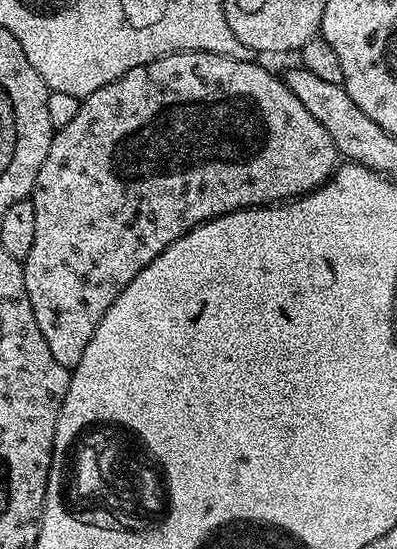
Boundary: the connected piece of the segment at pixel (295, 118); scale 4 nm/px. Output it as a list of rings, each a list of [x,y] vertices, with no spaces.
[[[201,50],[167,54],[145,66],[130,68],[130,72],[118,76],[118,80],[98,88],[98,92],[90,92],[90,96],[82,99],[78,116],[53,133],[50,152],[46,152],[42,168],[38,168],[30,195],[30,201],[34,204],[34,245],[30,247],[30,256],[23,258],[22,265],[30,308],[34,308],[34,320],[38,320],[38,328],[42,328],[42,336],[46,336],[46,344],[58,364],[75,368],[80,363],[82,352],[86,352],[86,344],[90,344],[110,304],[114,304],[130,280],[134,280],[134,276],[138,276],[146,264],[166,252],[174,240],[186,236],[186,232],[212,218],[226,216],[235,210],[252,210],[255,206],[270,206],[298,198],[301,194],[317,190],[332,177],[338,166],[338,155],[334,140],[330,140],[330,132],[326,132],[326,128],[322,128],[322,124],[310,116],[279,73],[271,74],[258,62],[234,60],[230,56],[218,56]]]

